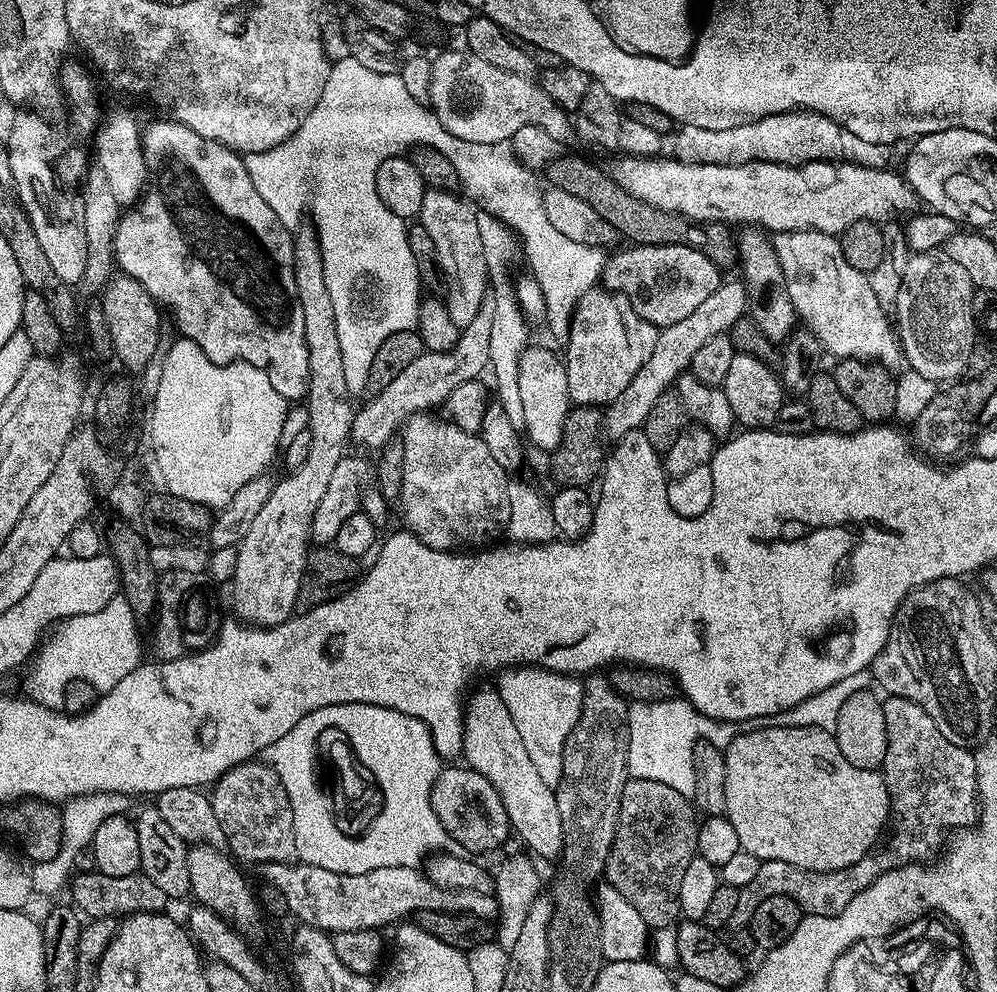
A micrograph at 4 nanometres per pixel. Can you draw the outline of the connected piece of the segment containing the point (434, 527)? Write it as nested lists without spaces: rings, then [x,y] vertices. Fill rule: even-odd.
[[[417,414],[402,429],[404,438],[404,465],[402,466],[402,490],[400,491],[398,507],[400,507],[401,514],[404,515],[405,522],[408,523],[405,524],[407,531],[415,534],[426,546],[430,546],[434,550],[442,550],[443,552],[476,550],[481,546],[488,546],[493,542],[499,541],[505,535],[508,527],[508,519],[510,518],[510,494],[508,493],[510,483],[509,473],[500,465],[500,460],[494,458],[494,454],[490,454],[486,442],[477,433],[462,430],[459,426],[451,422],[439,424],[430,415],[432,414]]]

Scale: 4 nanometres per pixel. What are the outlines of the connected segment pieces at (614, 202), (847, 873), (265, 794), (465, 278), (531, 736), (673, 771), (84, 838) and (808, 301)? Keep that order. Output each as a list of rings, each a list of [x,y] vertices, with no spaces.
[[[562,154],[550,162],[542,170],[542,176],[548,179],[547,183],[558,190],[567,190],[574,194],[574,198],[582,198],[582,202],[588,203],[594,211],[602,214],[610,226],[625,241],[637,244],[691,244],[692,247],[700,249],[721,270],[737,263],[736,241],[733,233],[725,225],[719,222],[693,222],[685,220],[683,216],[675,216],[672,212],[658,210],[658,206],[650,206],[634,194],[626,191],[621,184],[617,184],[607,171],[604,172],[596,164],[591,164],[584,156],[568,156]]]
[[[888,696],[884,700],[884,713],[886,714],[886,758],[882,765],[882,775],[886,782],[888,797],[892,803],[890,809],[890,832],[892,828],[892,841],[888,844],[885,852],[877,851],[854,862],[854,866],[834,870],[833,872],[811,872],[790,866],[790,862],[774,862],[765,860],[758,866],[758,874],[754,874],[751,882],[746,882],[746,886],[739,889],[738,906],[735,907],[731,927],[739,929],[745,927],[758,910],[758,902],[766,902],[774,894],[782,894],[794,898],[798,902],[801,913],[810,916],[836,916],[870,882],[874,882],[883,872],[888,872],[891,868],[900,868],[903,864],[913,862],[928,862],[933,859],[945,847],[946,837],[957,830],[968,830],[977,823],[978,820],[978,782],[976,781],[976,757],[971,751],[962,746],[954,746],[942,735],[942,730],[934,726],[934,718],[922,710],[914,702],[910,702],[904,696]]]
[[[252,762],[242,764],[238,770],[222,774],[211,785],[214,818],[218,818],[218,826],[222,826],[224,844],[237,861],[249,860],[253,866],[268,864],[271,860],[291,861],[296,855],[294,822],[286,790],[278,774],[271,770],[256,772],[254,765]]]
[[[428,188],[422,198],[422,210],[418,217],[419,224],[434,241],[434,250],[438,250],[438,258],[446,281],[448,313],[460,329],[470,326],[470,322],[482,306],[484,297],[490,292],[488,288],[490,265],[488,257],[484,254],[482,234],[478,234],[476,214],[477,209],[463,195]]]
[[[512,666],[500,674],[498,691],[502,702],[506,702],[506,710],[510,710],[510,718],[514,718],[514,726],[522,737],[542,782],[555,790],[562,778],[562,754],[566,738],[570,738],[582,714],[584,685],[575,676],[535,666]]]
[[[667,698],[664,700],[646,700],[643,702],[636,702],[628,709],[628,774],[631,779],[650,778],[650,782],[662,782],[665,786],[671,786],[678,794],[691,798],[694,794],[694,761],[692,755],[694,754],[694,746],[696,741],[705,738],[712,738],[717,735],[716,731],[712,729],[712,724],[704,724],[702,718],[697,718],[694,715],[694,710],[688,705],[688,701],[679,698]]]
[[[91,792],[88,796],[76,796],[63,805],[61,816],[61,844],[52,861],[38,861],[33,863],[33,890],[37,897],[56,896],[65,891],[70,880],[70,873],[74,869],[74,858],[78,850],[92,846],[92,839],[98,826],[111,816],[121,815],[124,807],[130,804],[129,797],[118,792]]]
[[[807,228],[797,232],[777,232],[772,236],[772,245],[778,254],[786,290],[790,294],[790,302],[794,302],[796,315],[803,323],[804,320],[808,323],[805,324],[807,331],[819,338],[821,349],[827,355],[829,352],[835,358],[879,362],[889,370],[895,369],[896,363],[901,363],[902,353],[896,329],[875,298],[868,281],[869,273],[854,270],[854,266],[846,262],[846,254],[842,254],[837,237]]]

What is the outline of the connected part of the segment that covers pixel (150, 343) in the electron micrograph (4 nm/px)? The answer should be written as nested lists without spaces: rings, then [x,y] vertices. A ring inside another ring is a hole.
[[[123,274],[111,277],[102,289],[102,307],[110,330],[115,359],[121,360],[130,371],[143,373],[153,363],[160,346],[160,312],[156,299],[134,278]]]

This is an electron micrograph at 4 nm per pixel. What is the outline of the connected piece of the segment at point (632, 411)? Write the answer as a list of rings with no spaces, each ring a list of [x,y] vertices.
[[[739,279],[729,282],[722,282],[706,302],[701,302],[697,308],[687,316],[682,318],[682,322],[674,322],[674,326],[659,329],[654,350],[650,353],[650,358],[642,362],[642,370],[634,374],[630,386],[618,394],[614,402],[607,405],[604,412],[605,435],[612,440],[620,439],[626,434],[643,429],[646,422],[646,414],[654,407],[654,402],[662,398],[662,394],[669,391],[675,385],[676,379],[689,371],[692,367],[694,354],[698,354],[698,349],[710,338],[731,333],[734,322],[745,319],[748,311],[748,289],[744,287]]]

